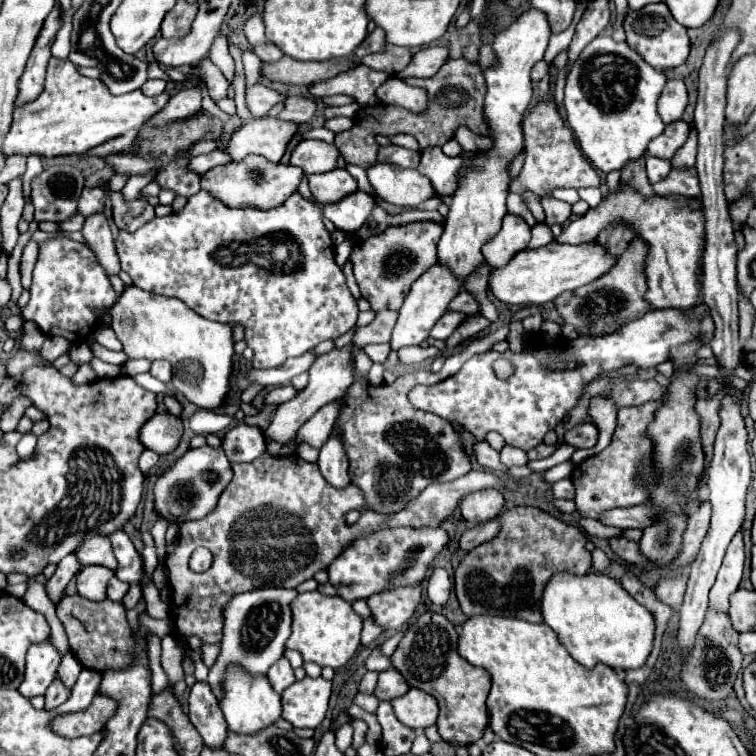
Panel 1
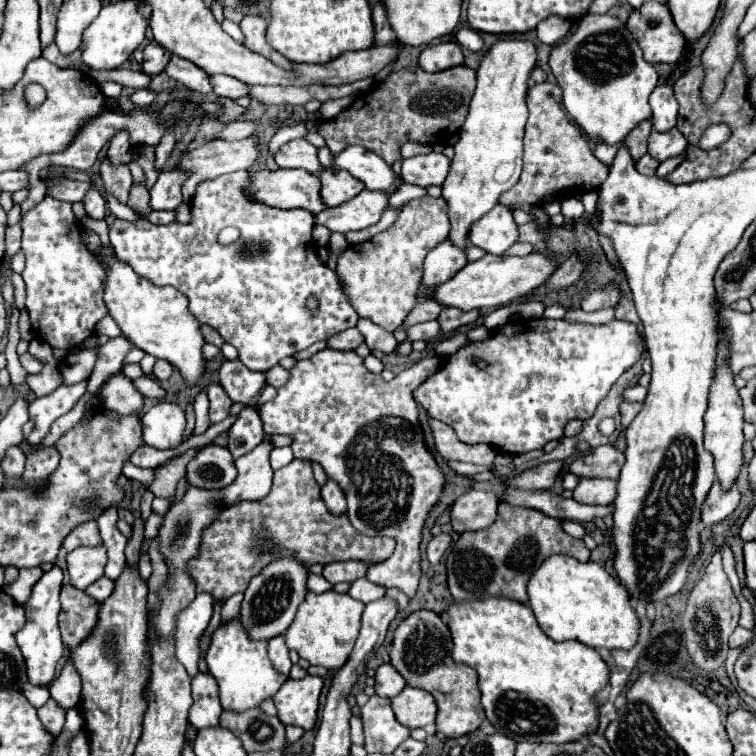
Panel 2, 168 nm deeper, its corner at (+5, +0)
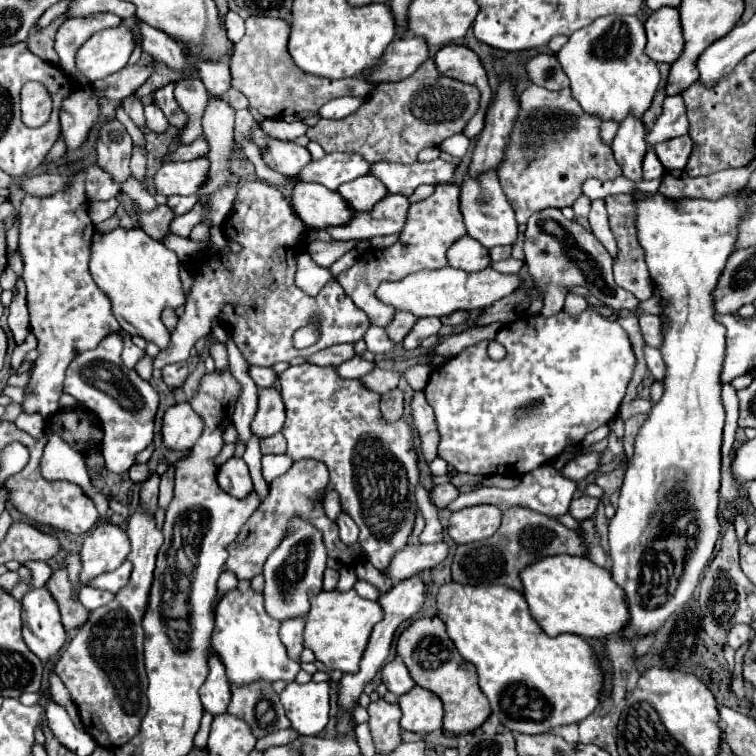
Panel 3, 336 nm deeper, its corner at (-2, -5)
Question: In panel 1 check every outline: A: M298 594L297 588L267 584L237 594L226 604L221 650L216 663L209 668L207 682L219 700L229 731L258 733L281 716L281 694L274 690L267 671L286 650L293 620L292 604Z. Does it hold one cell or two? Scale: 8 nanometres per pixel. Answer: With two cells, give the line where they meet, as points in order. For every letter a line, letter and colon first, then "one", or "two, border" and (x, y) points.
A: two, border (266, 674), (252, 673), (241, 664), (230, 663), (222, 676), (220, 700)

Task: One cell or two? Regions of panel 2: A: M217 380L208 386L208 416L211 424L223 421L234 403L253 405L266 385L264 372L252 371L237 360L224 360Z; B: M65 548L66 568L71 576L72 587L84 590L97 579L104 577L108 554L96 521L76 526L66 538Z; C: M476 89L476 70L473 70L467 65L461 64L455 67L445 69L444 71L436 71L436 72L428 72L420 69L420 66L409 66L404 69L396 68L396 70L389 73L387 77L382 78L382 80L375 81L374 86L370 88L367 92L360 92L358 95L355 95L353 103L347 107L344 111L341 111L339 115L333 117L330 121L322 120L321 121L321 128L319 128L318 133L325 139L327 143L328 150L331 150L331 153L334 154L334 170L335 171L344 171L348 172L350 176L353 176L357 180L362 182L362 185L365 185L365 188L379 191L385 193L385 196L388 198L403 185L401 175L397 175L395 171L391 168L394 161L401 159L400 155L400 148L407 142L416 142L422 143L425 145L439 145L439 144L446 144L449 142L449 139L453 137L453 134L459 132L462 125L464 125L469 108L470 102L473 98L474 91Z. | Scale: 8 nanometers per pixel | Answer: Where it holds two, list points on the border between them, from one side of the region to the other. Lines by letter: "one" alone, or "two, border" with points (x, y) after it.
A: two, border (216, 380), (224, 391), (234, 402)
B: two, border (102, 546), (77, 546), (67, 554)
C: two, border (334, 154), (350, 144), (360, 144), (375, 152), (391, 165)

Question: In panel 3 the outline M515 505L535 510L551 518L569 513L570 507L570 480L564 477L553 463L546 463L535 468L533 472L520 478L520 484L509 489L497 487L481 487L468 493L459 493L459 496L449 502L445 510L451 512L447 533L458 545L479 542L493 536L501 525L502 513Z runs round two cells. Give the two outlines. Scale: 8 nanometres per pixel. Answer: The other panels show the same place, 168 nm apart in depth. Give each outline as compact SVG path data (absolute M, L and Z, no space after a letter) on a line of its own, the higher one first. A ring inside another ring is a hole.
M546 463L542 467L535 468L533 472L525 474L520 478L520 484L509 489L502 489L497 487L481 487L468 493L459 493L459 496L449 502L445 510L458 512L464 508L471 506L479 506L481 504L493 505L500 508L500 511L510 509L515 505L535 510L536 513L544 514L551 518L559 517L563 514L569 513L570 507L570 480L564 477L553 463Z
M481 504L451 513L447 533L458 545L479 542L493 536L501 525L500 508Z

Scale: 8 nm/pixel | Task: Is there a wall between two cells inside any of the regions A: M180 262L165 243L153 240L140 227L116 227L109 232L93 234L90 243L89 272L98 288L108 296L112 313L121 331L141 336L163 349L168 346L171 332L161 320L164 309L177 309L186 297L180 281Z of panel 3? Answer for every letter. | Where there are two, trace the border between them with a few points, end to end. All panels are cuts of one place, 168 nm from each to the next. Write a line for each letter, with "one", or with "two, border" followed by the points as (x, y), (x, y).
A: one

